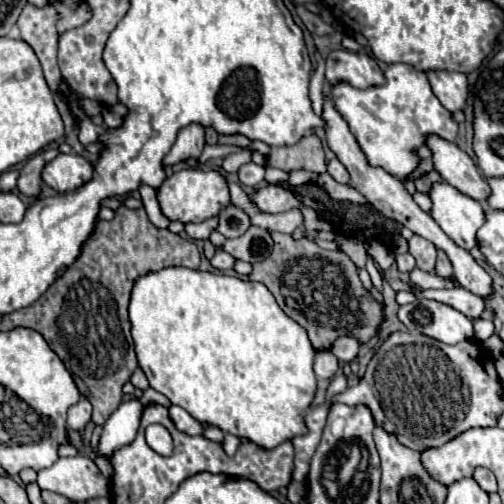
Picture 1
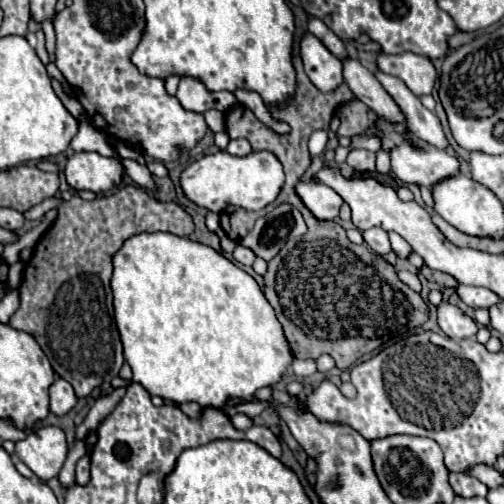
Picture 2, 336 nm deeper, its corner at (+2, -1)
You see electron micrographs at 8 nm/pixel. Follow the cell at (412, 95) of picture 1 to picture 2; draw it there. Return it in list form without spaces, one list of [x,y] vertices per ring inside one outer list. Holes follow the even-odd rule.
[[[304,33],[300,39],[300,57],[306,75],[320,91],[332,91],[344,81],[342,61],[332,55],[312,33]]]

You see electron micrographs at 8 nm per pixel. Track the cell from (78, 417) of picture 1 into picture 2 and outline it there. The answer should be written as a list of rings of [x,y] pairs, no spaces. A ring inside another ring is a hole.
[[[56,377],[56,381],[50,385],[50,411],[54,415],[66,415],[76,405],[76,395],[72,385],[64,381],[62,377]]]

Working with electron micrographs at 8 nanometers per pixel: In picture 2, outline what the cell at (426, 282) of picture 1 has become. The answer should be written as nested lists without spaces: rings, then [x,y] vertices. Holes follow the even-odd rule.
[[[458,285],[456,293],[460,295],[460,299],[472,307],[472,309],[490,309],[492,305],[500,303],[500,297],[496,297],[496,293],[492,293],[490,289],[484,287],[468,287],[468,285]]]

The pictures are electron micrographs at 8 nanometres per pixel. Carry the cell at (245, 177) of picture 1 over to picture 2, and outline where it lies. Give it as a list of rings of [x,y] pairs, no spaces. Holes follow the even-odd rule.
[[[240,137],[240,139],[230,139],[230,143],[228,143],[226,151],[228,151],[228,153],[232,153],[232,155],[238,155],[238,157],[244,157],[244,155],[248,155],[248,153],[252,151],[252,147],[250,147],[248,139]]]

